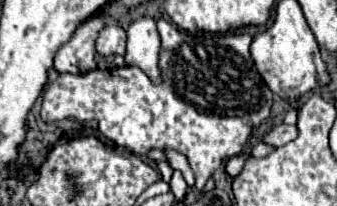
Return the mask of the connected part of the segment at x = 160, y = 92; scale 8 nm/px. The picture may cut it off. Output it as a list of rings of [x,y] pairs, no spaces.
[[[157,21],[157,29],[159,29],[159,35],[161,35],[161,57],[159,57],[159,69],[161,69],[161,77],[163,81],[159,85],[153,85],[151,79],[137,67],[121,67],[121,69],[107,69],[107,71],[101,71],[101,69],[95,69],[95,71],[89,71],[89,73],[83,73],[83,75],[71,75],[71,73],[63,73],[59,75],[45,91],[43,95],[43,109],[41,109],[41,117],[43,121],[51,123],[51,121],[61,121],[61,119],[77,119],[77,121],[91,121],[95,119],[99,123],[99,131],[111,139],[113,143],[121,145],[121,147],[127,147],[131,149],[133,153],[139,153],[139,155],[145,155],[149,149],[175,149],[175,151],[181,151],[187,155],[189,163],[191,163],[191,169],[195,173],[195,179],[197,179],[197,189],[199,185],[205,185],[205,179],[209,179],[213,175],[213,167],[219,165],[219,161],[223,159],[229,159],[233,155],[237,155],[237,149],[241,149],[241,145],[247,141],[247,135],[251,131],[251,127],[257,127],[261,125],[261,119],[269,117],[269,111],[271,111],[271,89],[265,85],[265,81],[261,79],[259,75],[259,81],[257,81],[257,69],[255,69],[255,63],[249,55],[249,45],[251,45],[251,35],[247,33],[217,33],[217,35],[211,35],[211,33],[197,33],[197,35],[191,35],[191,33],[185,33],[185,31],[179,31],[175,25],[167,23],[167,21]]]

